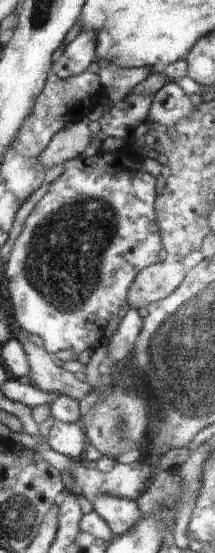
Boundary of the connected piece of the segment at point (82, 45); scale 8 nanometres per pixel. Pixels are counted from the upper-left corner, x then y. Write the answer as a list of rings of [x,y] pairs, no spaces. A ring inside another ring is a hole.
[[[90,29],[80,31],[76,38],[68,43],[59,59],[51,65],[51,72],[62,79],[80,75],[93,69],[96,40]]]

